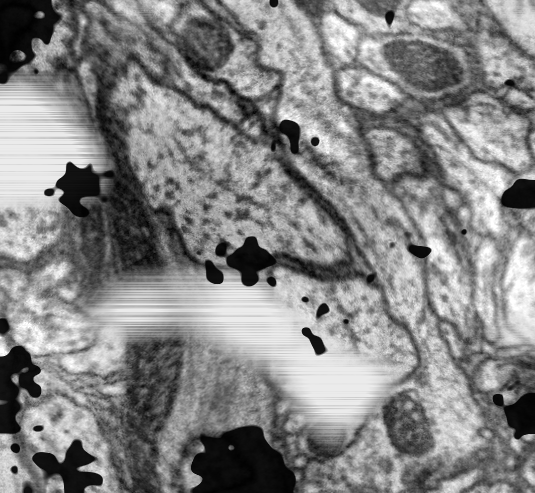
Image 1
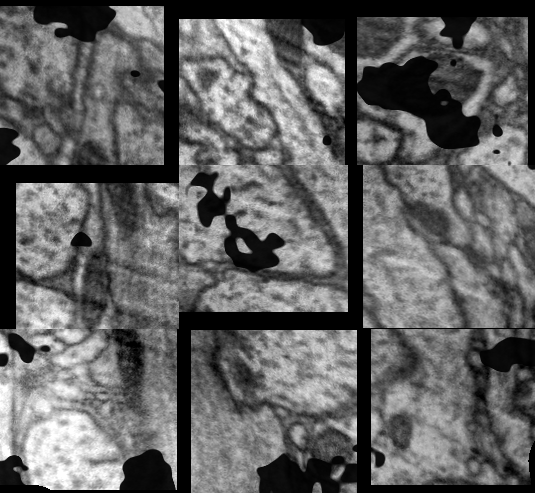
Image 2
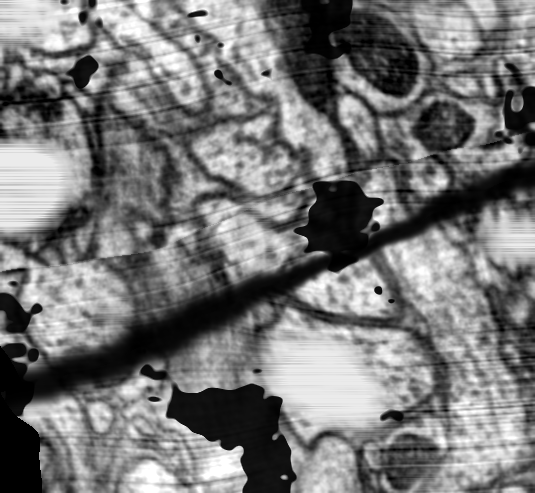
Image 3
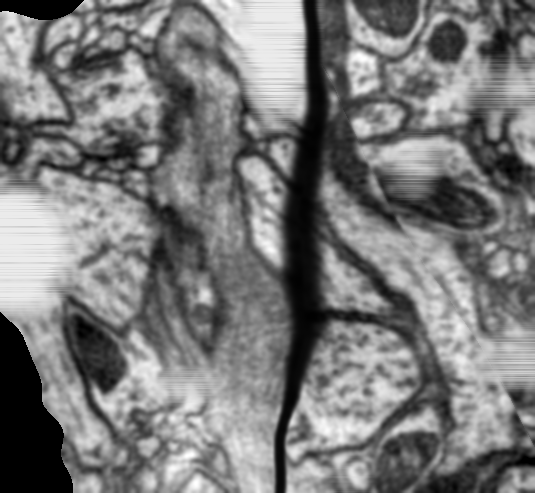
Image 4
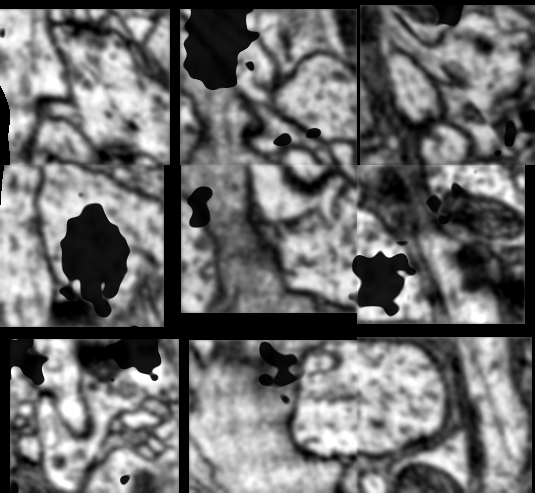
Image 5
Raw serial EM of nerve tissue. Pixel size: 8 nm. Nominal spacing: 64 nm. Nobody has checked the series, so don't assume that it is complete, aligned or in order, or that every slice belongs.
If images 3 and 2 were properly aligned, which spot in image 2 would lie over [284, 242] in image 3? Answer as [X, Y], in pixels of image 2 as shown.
[225, 170]

